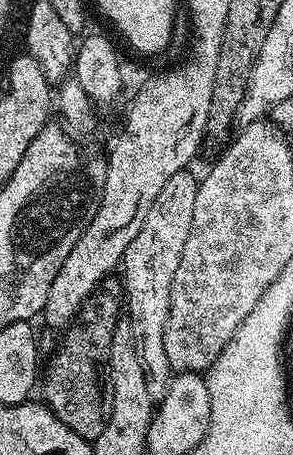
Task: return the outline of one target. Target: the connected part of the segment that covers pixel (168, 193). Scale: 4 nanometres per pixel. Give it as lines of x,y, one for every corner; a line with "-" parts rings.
190,170
177,172
176,174
172,174
172,178
168,178
168,182
164,182
164,187
160,190
159,197
156,198
156,202
152,202
152,210
148,210
148,218
144,218
144,226
140,226
140,234
136,234
136,238
132,238
128,250
122,255
120,261
120,272
126,275
124,308
128,313
130,329
134,331
134,337
136,338
136,350
140,354
140,366
144,366
144,374
148,382
148,394
155,402
160,402
164,398
164,394
170,385
170,377
172,375
172,369
168,362
168,354
164,354
164,330
166,329
166,323
170,317
170,299
172,298
172,282
176,278
176,266
180,266
180,254
184,254
184,246
188,243
188,234
192,230
192,209
196,206
196,194
198,193
198,185
200,183
199,177
197,175
194,177
192,173
193,171

